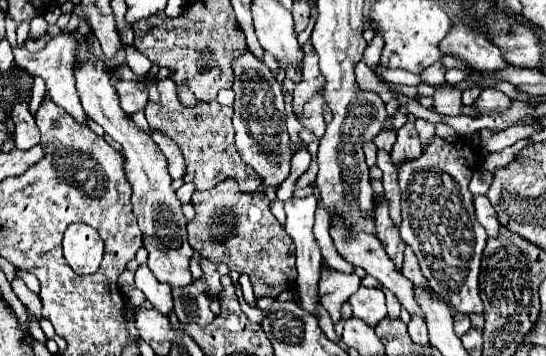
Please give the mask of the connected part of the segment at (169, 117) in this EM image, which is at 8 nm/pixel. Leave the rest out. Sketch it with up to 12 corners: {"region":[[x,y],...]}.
{"region":[[171,79],[145,117],[169,135],[197,189],[227,177],[257,191],[261,177],[235,147],[233,109],[183,107]]}

